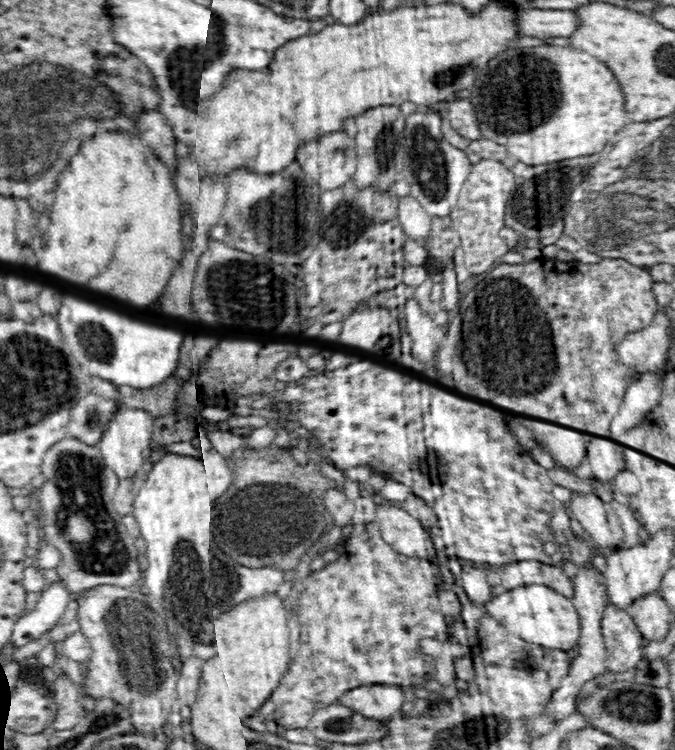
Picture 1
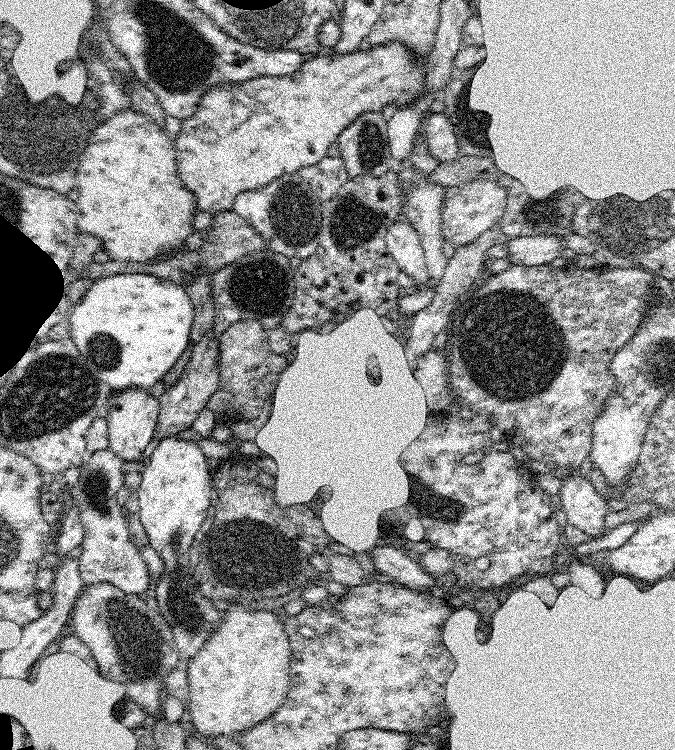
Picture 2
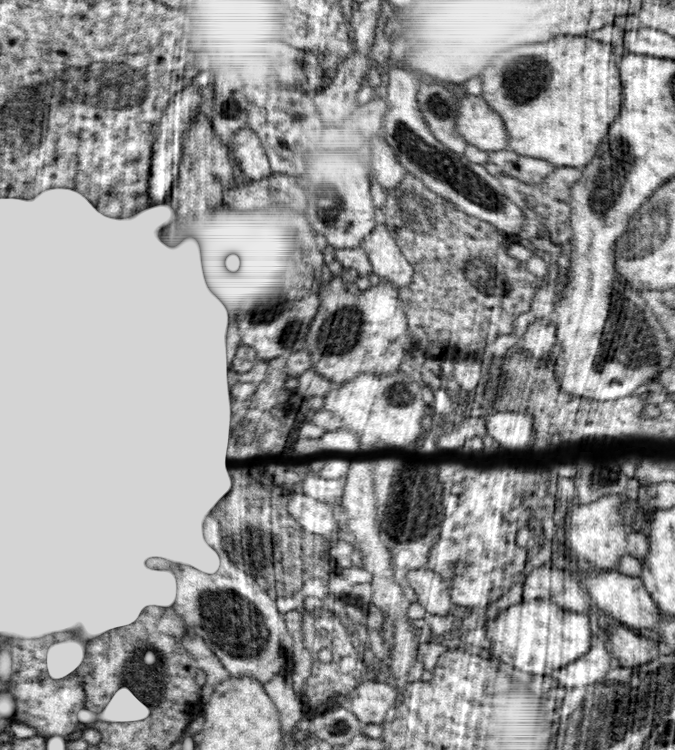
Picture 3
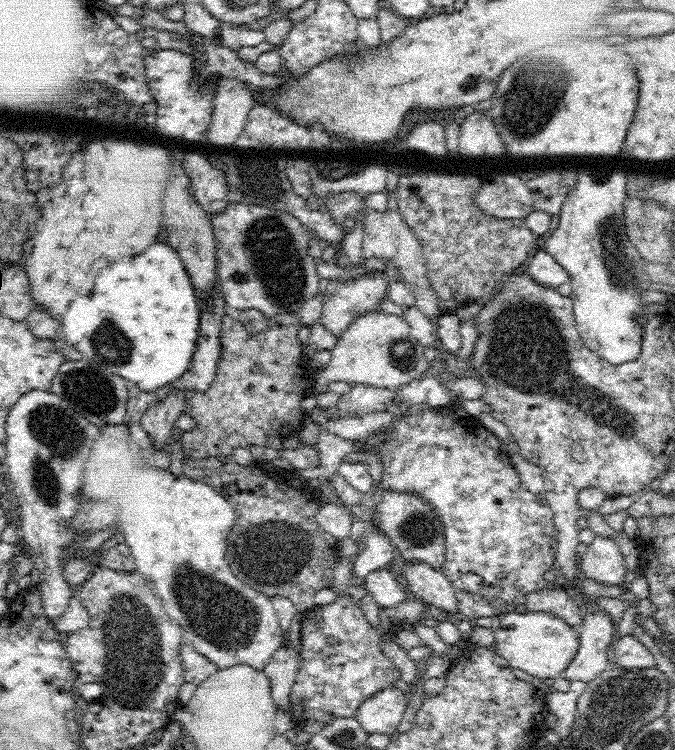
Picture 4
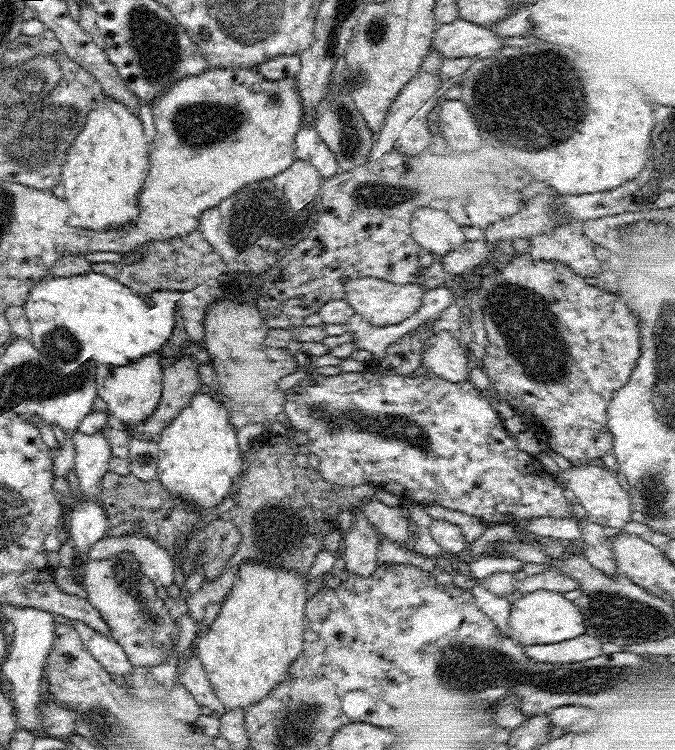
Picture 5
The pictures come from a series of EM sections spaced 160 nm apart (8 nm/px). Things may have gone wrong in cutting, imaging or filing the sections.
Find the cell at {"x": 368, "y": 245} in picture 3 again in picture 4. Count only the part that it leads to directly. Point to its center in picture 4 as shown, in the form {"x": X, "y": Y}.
{"x": 386, "y": 235}

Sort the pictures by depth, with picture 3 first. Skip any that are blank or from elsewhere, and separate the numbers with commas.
3, 4, 1, 2, 5

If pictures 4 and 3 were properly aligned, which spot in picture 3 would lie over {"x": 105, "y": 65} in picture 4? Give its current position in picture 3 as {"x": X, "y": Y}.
{"x": 110, "y": 43}

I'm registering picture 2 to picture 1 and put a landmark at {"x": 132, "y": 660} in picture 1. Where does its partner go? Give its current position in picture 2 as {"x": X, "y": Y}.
{"x": 125, "y": 662}

